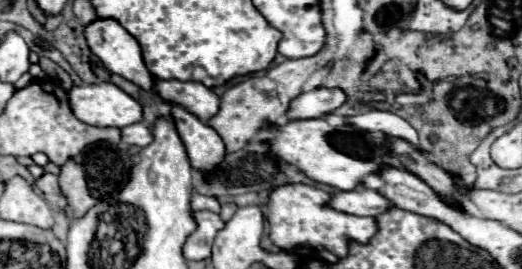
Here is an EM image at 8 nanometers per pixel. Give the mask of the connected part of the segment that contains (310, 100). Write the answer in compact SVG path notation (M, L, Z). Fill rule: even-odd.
M315 88L311 92L303 92L291 102L287 118L319 118L325 112L335 112L339 106L345 104L345 100L347 94L339 88Z

